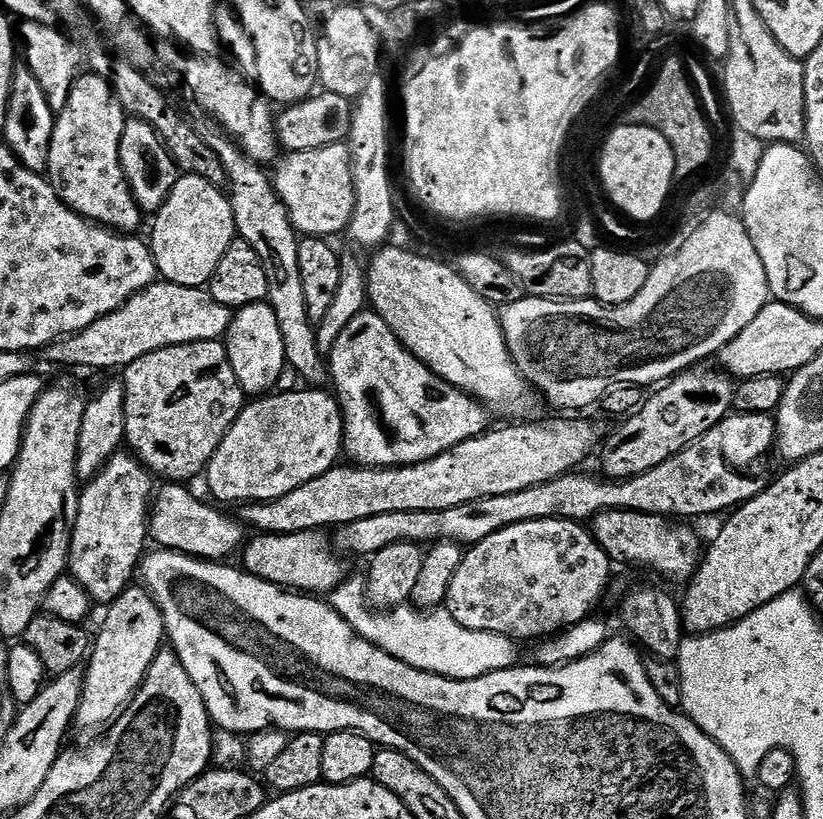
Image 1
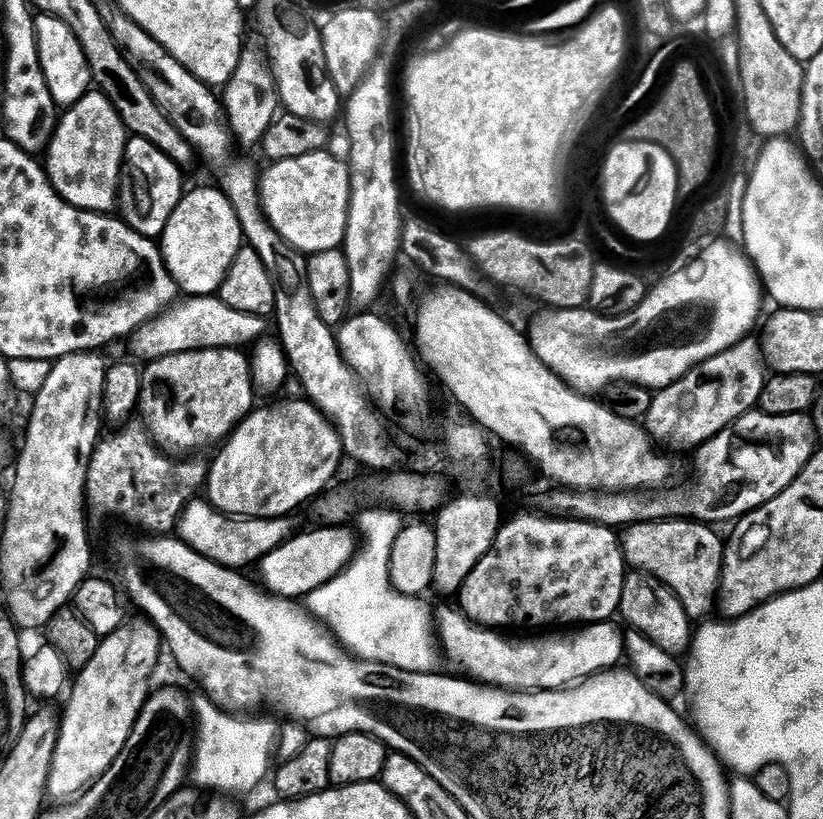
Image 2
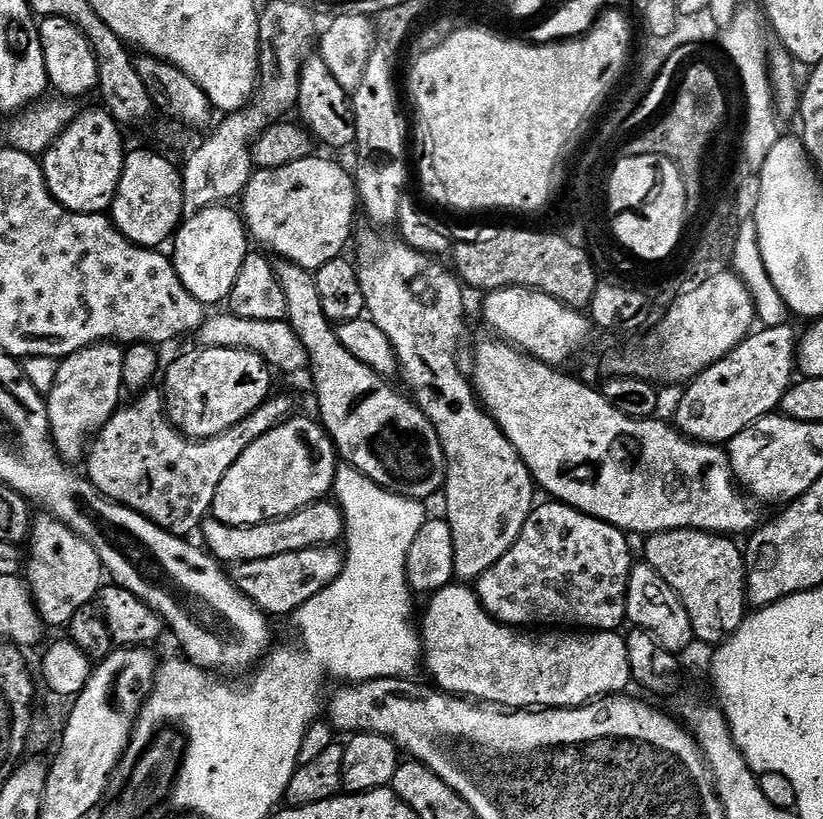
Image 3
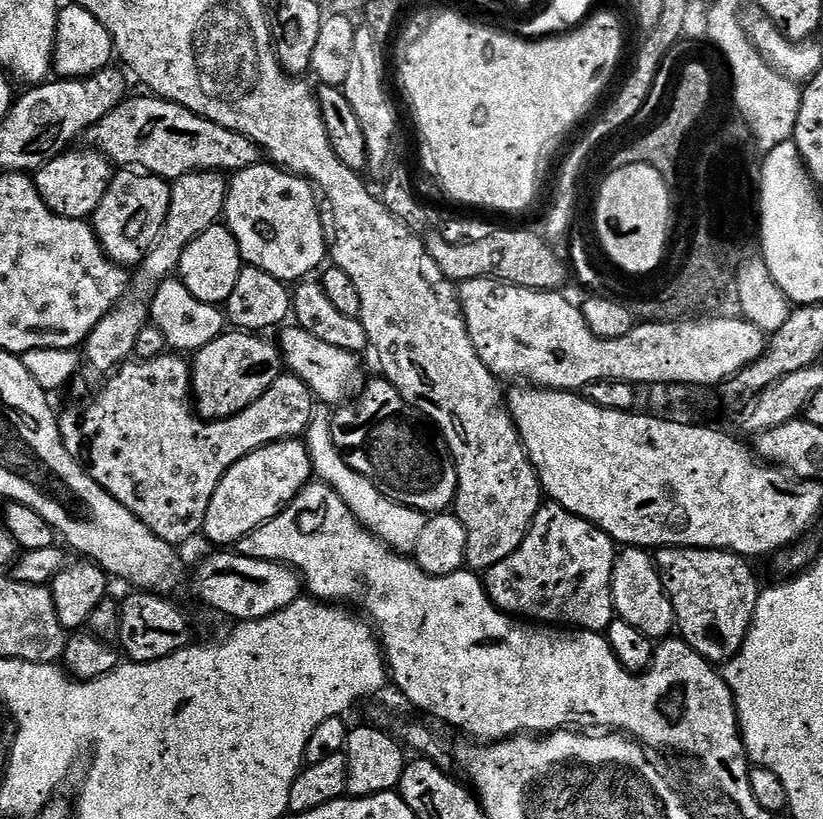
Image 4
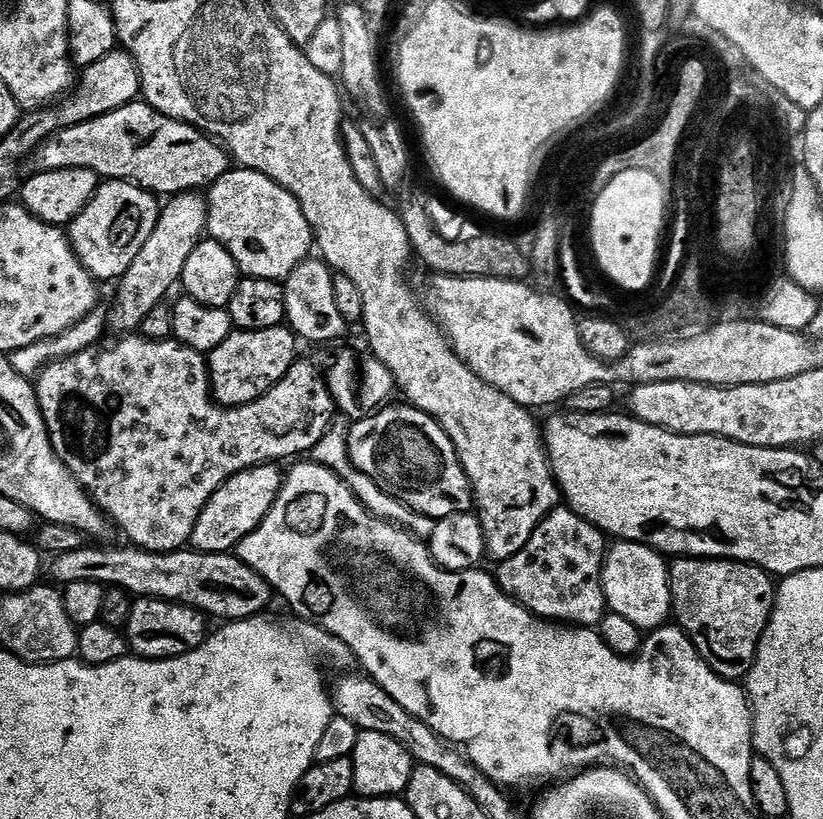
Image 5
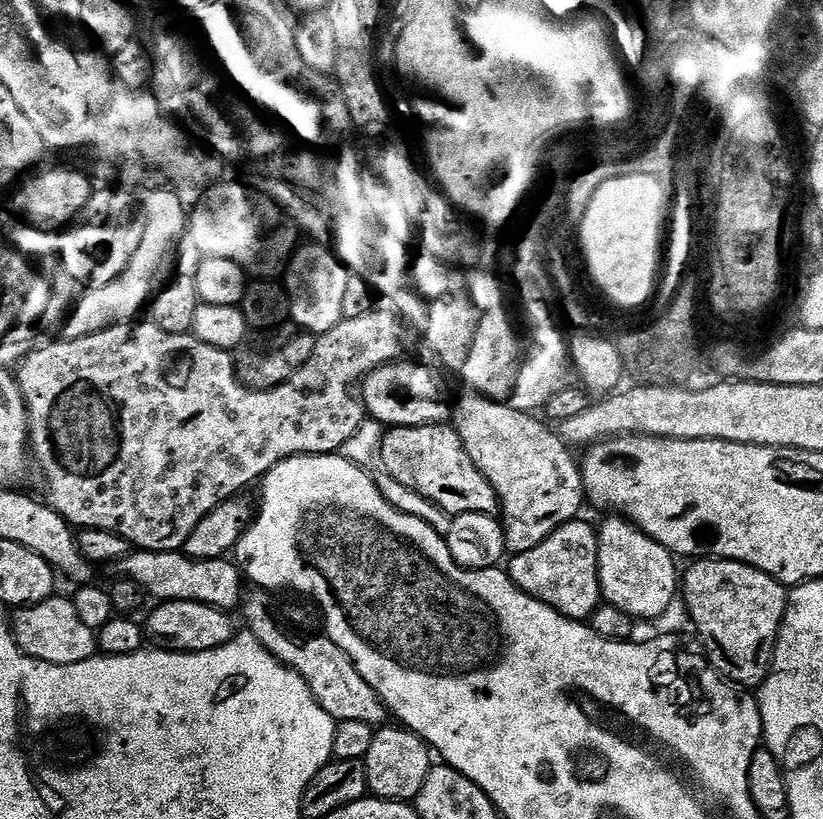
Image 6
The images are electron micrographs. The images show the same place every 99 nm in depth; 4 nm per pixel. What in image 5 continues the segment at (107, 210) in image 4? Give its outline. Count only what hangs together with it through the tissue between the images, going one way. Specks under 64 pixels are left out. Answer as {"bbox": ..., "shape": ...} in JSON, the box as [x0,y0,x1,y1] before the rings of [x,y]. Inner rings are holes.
{"bbox":[69,180,162,281],"shape":[[[108,180],[96,189],[96,197],[72,221],[69,240],[76,256],[93,279],[119,281],[128,271],[152,232],[162,204],[147,188],[126,180]]]}

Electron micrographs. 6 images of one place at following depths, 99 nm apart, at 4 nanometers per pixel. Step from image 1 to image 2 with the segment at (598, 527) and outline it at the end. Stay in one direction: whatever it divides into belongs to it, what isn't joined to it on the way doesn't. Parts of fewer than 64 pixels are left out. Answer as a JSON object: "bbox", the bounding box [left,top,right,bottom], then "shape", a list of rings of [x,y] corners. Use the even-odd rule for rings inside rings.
{"bbox":[622,518,726,622],"shape":[[[692,518],[652,520],[627,525],[622,532],[622,547],[627,567],[650,575],[656,580],[661,580],[682,602],[689,618],[696,622],[703,621],[705,619],[703,616],[711,608],[713,611],[714,601],[720,591],[720,576],[724,572],[724,549],[726,544],[723,539],[720,541],[720,536],[716,532],[719,531],[715,527],[697,522]]]}

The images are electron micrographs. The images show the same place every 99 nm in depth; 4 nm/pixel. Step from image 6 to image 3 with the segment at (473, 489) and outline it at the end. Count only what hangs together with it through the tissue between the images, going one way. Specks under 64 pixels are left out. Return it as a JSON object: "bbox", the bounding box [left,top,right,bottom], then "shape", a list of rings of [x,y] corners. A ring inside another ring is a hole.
{"bbox":[275,262,446,501],"shape":[[[287,262],[277,263],[275,270],[286,294],[286,319],[308,355],[320,407],[319,423],[332,439],[339,459],[383,488],[410,500],[427,501],[428,492],[420,487],[432,480],[436,490],[443,489],[446,475],[444,451],[434,426],[407,395],[399,396],[384,381],[387,379],[383,375],[358,362],[354,354],[342,346],[331,321],[324,317],[311,271]]]}

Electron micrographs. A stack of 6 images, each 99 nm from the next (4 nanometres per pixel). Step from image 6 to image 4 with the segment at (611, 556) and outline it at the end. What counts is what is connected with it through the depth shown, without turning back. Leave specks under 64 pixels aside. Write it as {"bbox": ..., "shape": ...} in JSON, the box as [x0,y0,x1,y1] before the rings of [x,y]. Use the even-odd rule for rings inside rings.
{"bbox":[612,546,676,638],"shape":[[[628,546],[617,555],[612,571],[612,607],[619,619],[630,622],[630,626],[647,636],[664,638],[671,633],[668,631],[673,631],[676,615],[672,603],[664,592],[655,559],[645,549]]]}

